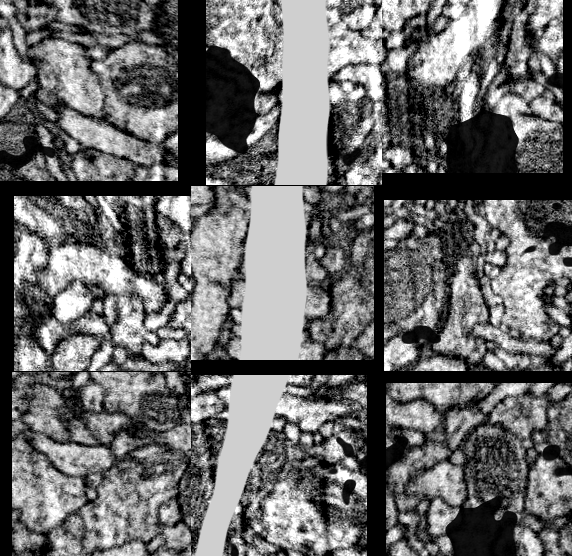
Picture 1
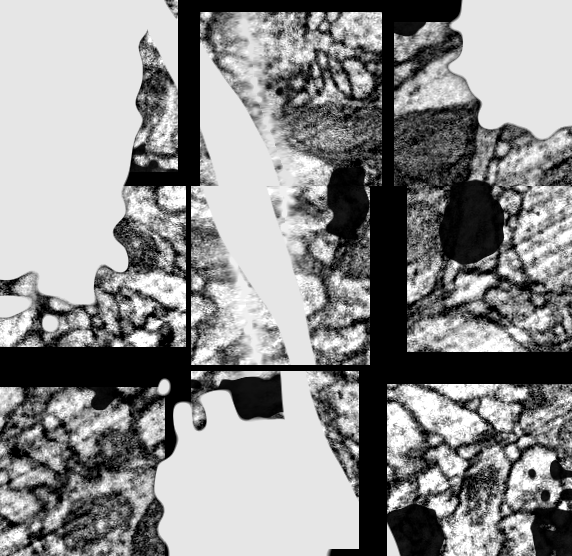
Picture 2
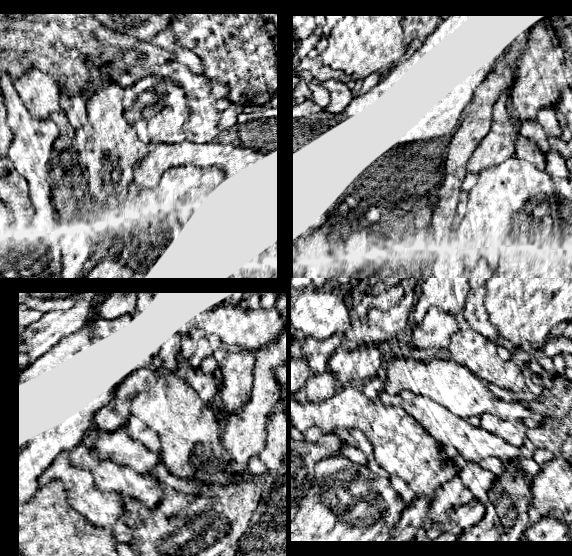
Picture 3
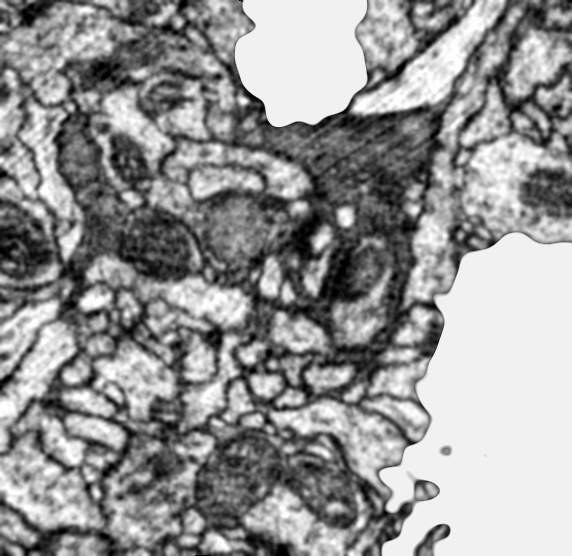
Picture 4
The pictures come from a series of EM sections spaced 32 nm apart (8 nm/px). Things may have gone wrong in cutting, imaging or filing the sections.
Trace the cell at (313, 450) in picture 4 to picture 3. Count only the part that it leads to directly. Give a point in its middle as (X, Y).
(356, 454)

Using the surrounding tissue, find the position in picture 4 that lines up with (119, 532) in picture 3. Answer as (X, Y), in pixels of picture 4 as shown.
(90, 474)

